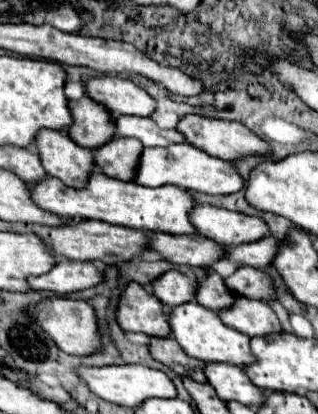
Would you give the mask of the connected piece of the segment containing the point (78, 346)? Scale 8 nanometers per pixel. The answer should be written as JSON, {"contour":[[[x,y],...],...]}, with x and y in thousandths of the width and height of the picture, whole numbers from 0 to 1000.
{"contour":[[[160,717],[116,732],[116,751],[104,756],[123,790],[160,809],[179,838],[192,838],[217,857],[292,857],[318,843],[311,819],[311,790],[305,790],[305,761],[292,742],[274,727],[242,727],[217,717]]]}

